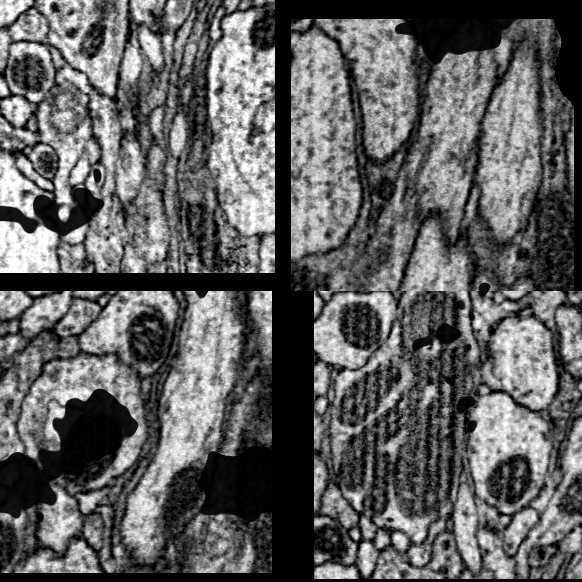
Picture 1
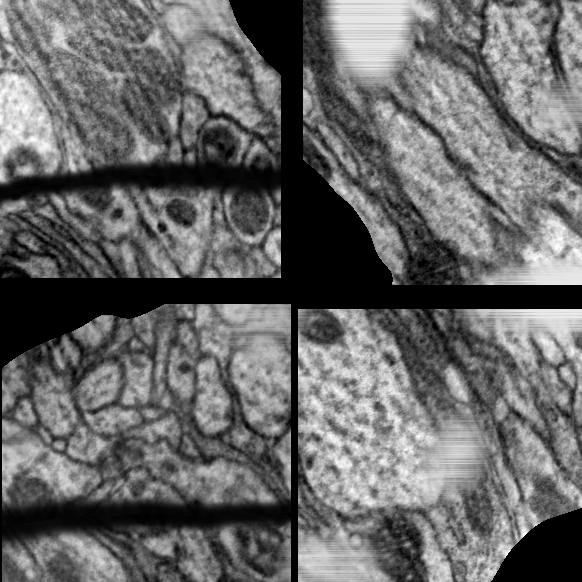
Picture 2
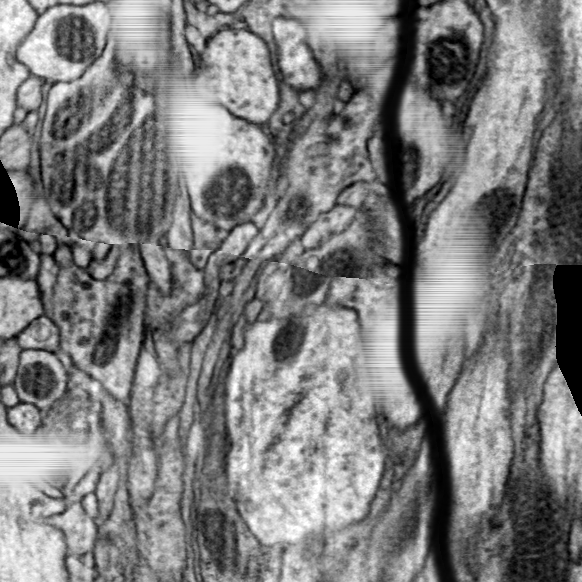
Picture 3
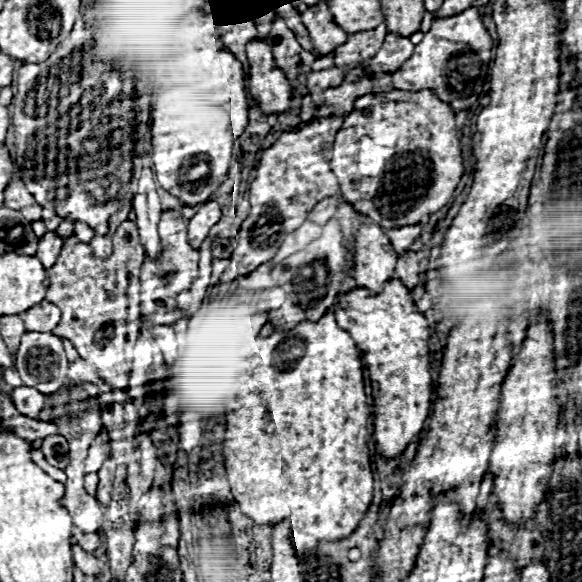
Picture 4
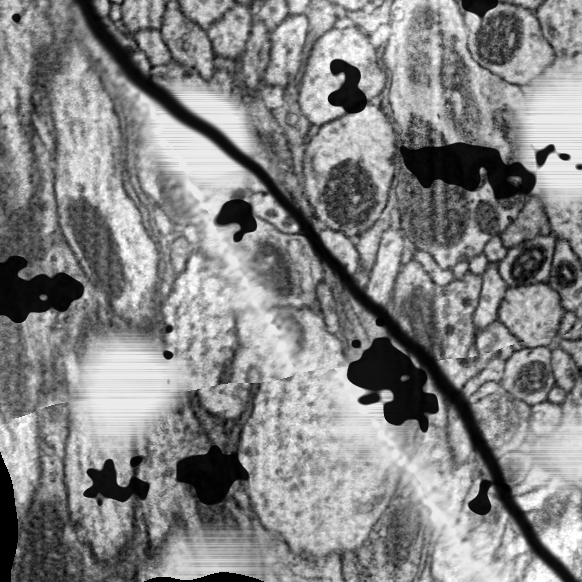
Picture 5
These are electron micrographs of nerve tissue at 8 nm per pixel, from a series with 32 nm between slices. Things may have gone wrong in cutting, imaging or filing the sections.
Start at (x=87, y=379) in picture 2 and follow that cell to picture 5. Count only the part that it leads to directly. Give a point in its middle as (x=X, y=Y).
(x=204, y=6)

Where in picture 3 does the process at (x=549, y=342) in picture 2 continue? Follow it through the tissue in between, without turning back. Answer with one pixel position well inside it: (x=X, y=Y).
(x=86, y=485)

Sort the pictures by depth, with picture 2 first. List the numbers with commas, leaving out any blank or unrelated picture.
2, 4, 1, 3, 5

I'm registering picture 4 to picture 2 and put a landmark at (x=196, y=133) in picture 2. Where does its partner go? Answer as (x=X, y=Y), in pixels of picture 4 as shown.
(x=23, y=211)

